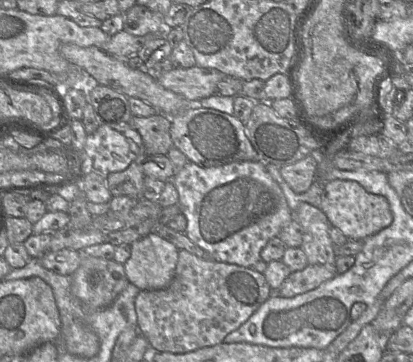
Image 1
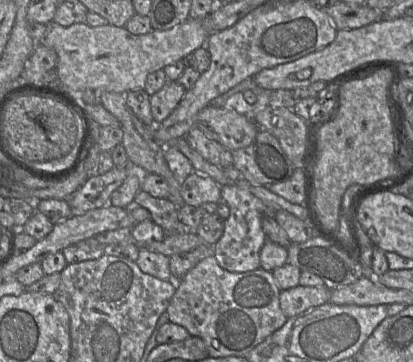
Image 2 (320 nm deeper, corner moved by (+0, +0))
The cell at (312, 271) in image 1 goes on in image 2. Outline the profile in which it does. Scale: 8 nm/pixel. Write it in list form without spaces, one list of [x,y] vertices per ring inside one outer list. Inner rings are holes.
[[[298,285],[280,292],[280,308],[287,318],[291,318],[314,307],[328,303],[331,293],[332,290],[325,285]]]

